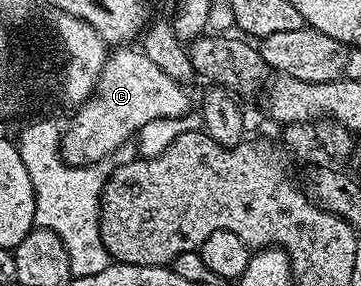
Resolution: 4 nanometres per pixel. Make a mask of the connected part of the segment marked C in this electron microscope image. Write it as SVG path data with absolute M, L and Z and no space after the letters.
M119 46L108 55L105 66L101 70L101 78L97 82L95 92L84 104L78 105L71 125L63 128L61 151L63 161L67 164L98 164L106 161L134 132L150 126L154 120L175 120L183 116L191 108L191 100L187 97L188 89L178 84L165 70L152 62L143 51L135 46Z

